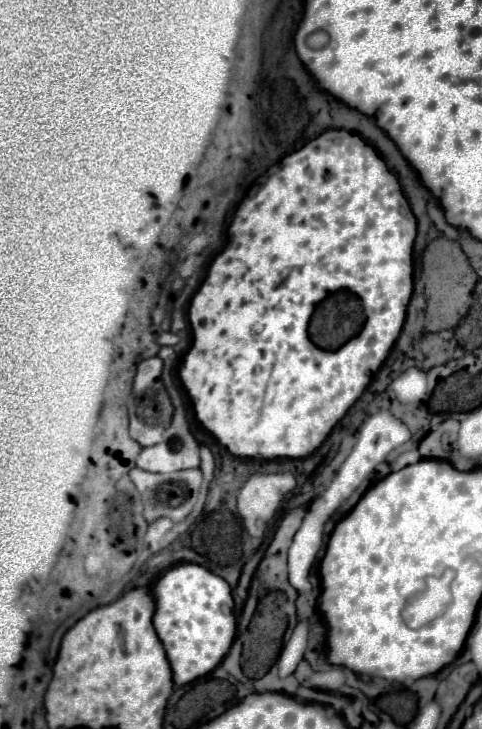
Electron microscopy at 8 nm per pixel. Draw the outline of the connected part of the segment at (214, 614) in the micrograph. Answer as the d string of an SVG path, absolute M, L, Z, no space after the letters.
M181 563L153 585L153 595L157 601L153 625L171 663L175 685L211 673L229 651L237 629L229 583L201 565Z

